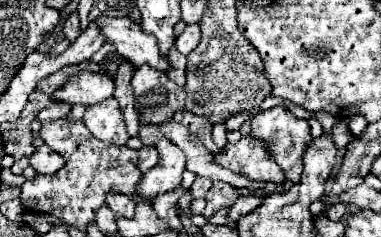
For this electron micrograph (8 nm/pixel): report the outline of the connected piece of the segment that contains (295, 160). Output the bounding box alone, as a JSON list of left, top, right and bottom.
[250,105,312,183]

